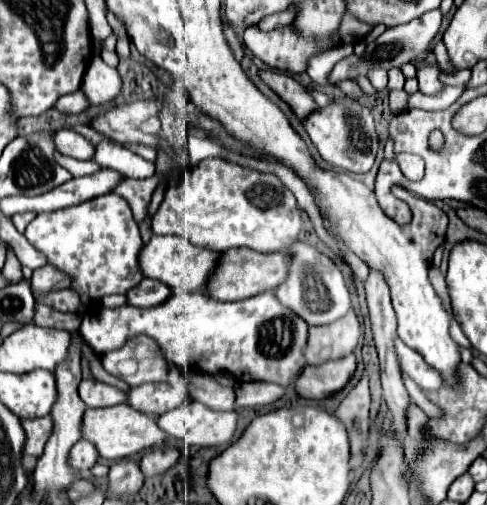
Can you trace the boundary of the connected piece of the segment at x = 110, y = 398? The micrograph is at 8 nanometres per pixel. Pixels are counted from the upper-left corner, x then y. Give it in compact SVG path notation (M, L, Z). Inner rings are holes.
M82 379L78 393L88 407L112 407L128 401L128 395L124 391L94 379Z

